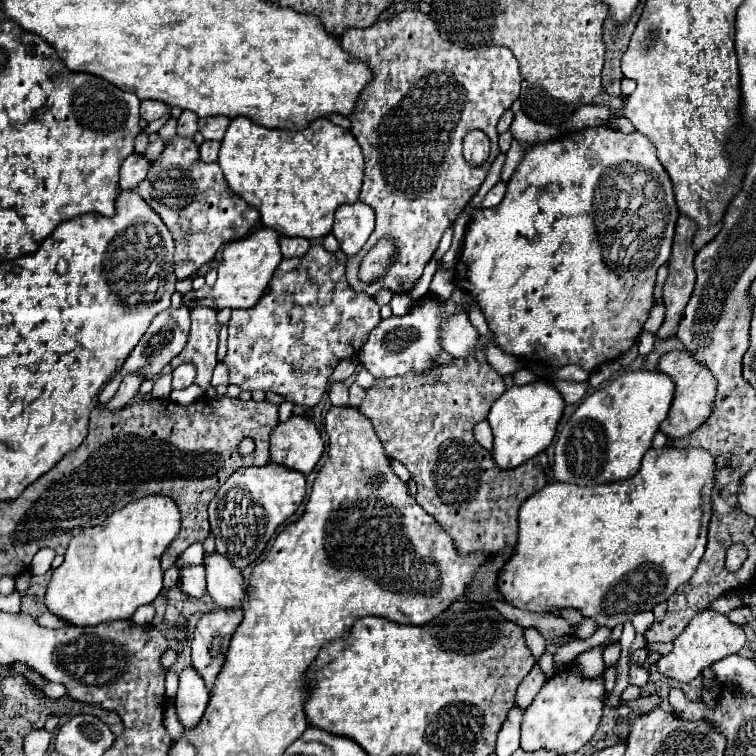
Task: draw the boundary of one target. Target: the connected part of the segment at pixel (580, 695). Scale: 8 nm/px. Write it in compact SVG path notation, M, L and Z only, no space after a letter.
M560 670L556 676L546 680L534 702L526 708L520 746L530 752L540 748L550 748L556 754L576 752L592 738L598 728L604 694L606 690L602 676L596 680L584 680L578 670Z

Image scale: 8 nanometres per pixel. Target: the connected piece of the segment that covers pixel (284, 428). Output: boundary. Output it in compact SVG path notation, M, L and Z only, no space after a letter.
M290 416L286 422L280 422L270 438L270 460L274 464L300 470L302 474L310 474L312 468L318 464L320 456L324 452L324 442L320 438L320 432L316 430L314 422L302 416Z

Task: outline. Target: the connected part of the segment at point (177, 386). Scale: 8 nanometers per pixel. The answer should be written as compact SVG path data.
M180 364L174 372L172 372L172 388L174 390L182 390L182 388L188 388L194 378L196 378L196 368L192 364Z

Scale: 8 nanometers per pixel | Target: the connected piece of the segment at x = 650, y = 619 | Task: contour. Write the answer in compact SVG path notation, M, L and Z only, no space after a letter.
M638 612L634 618L632 618L632 626L638 634L644 634L650 626L654 624L654 616L652 612Z

